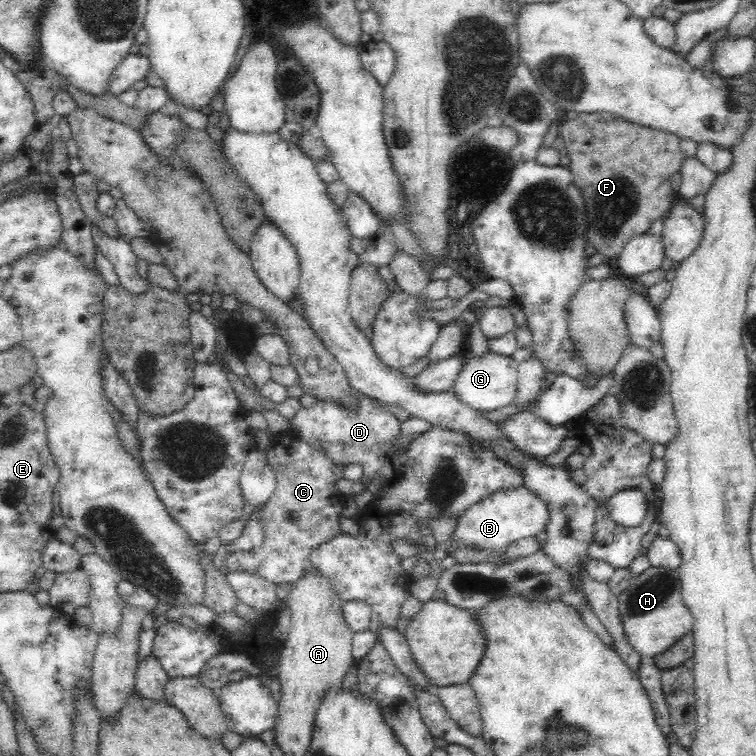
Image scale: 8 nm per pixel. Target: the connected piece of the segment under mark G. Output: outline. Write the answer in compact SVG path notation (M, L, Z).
M488 352L481 357L465 353L465 361L451 391L476 411L494 411L513 404L516 398L518 363L503 354Z

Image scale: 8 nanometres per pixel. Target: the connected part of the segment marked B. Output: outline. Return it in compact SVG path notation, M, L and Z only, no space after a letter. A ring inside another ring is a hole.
M524 485L491 492L458 516L456 528L451 535L452 545L448 551L460 546L488 551L506 550L512 542L542 532L548 524L548 518L548 505Z

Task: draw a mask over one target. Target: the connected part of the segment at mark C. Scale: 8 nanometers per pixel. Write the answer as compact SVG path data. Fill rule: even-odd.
M294 431L275 434L265 455L275 472L276 486L259 510L264 544L251 551L227 554L224 566L230 572L243 570L257 574L274 584L294 584L300 576L317 570L309 559L311 550L342 532L338 518L349 495L340 491L336 482L343 477L345 466L334 464L326 454L312 448Z

